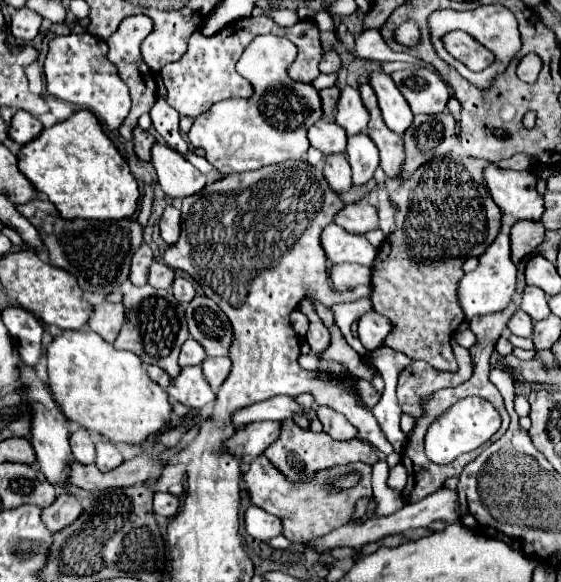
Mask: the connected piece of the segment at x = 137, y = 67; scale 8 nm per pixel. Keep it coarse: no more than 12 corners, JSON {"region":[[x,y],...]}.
{"region":[[129,16],[107,40],[109,60],[131,90],[131,112],[119,132],[133,138],[141,114],[157,102],[157,82],[141,58],[153,30]]}

